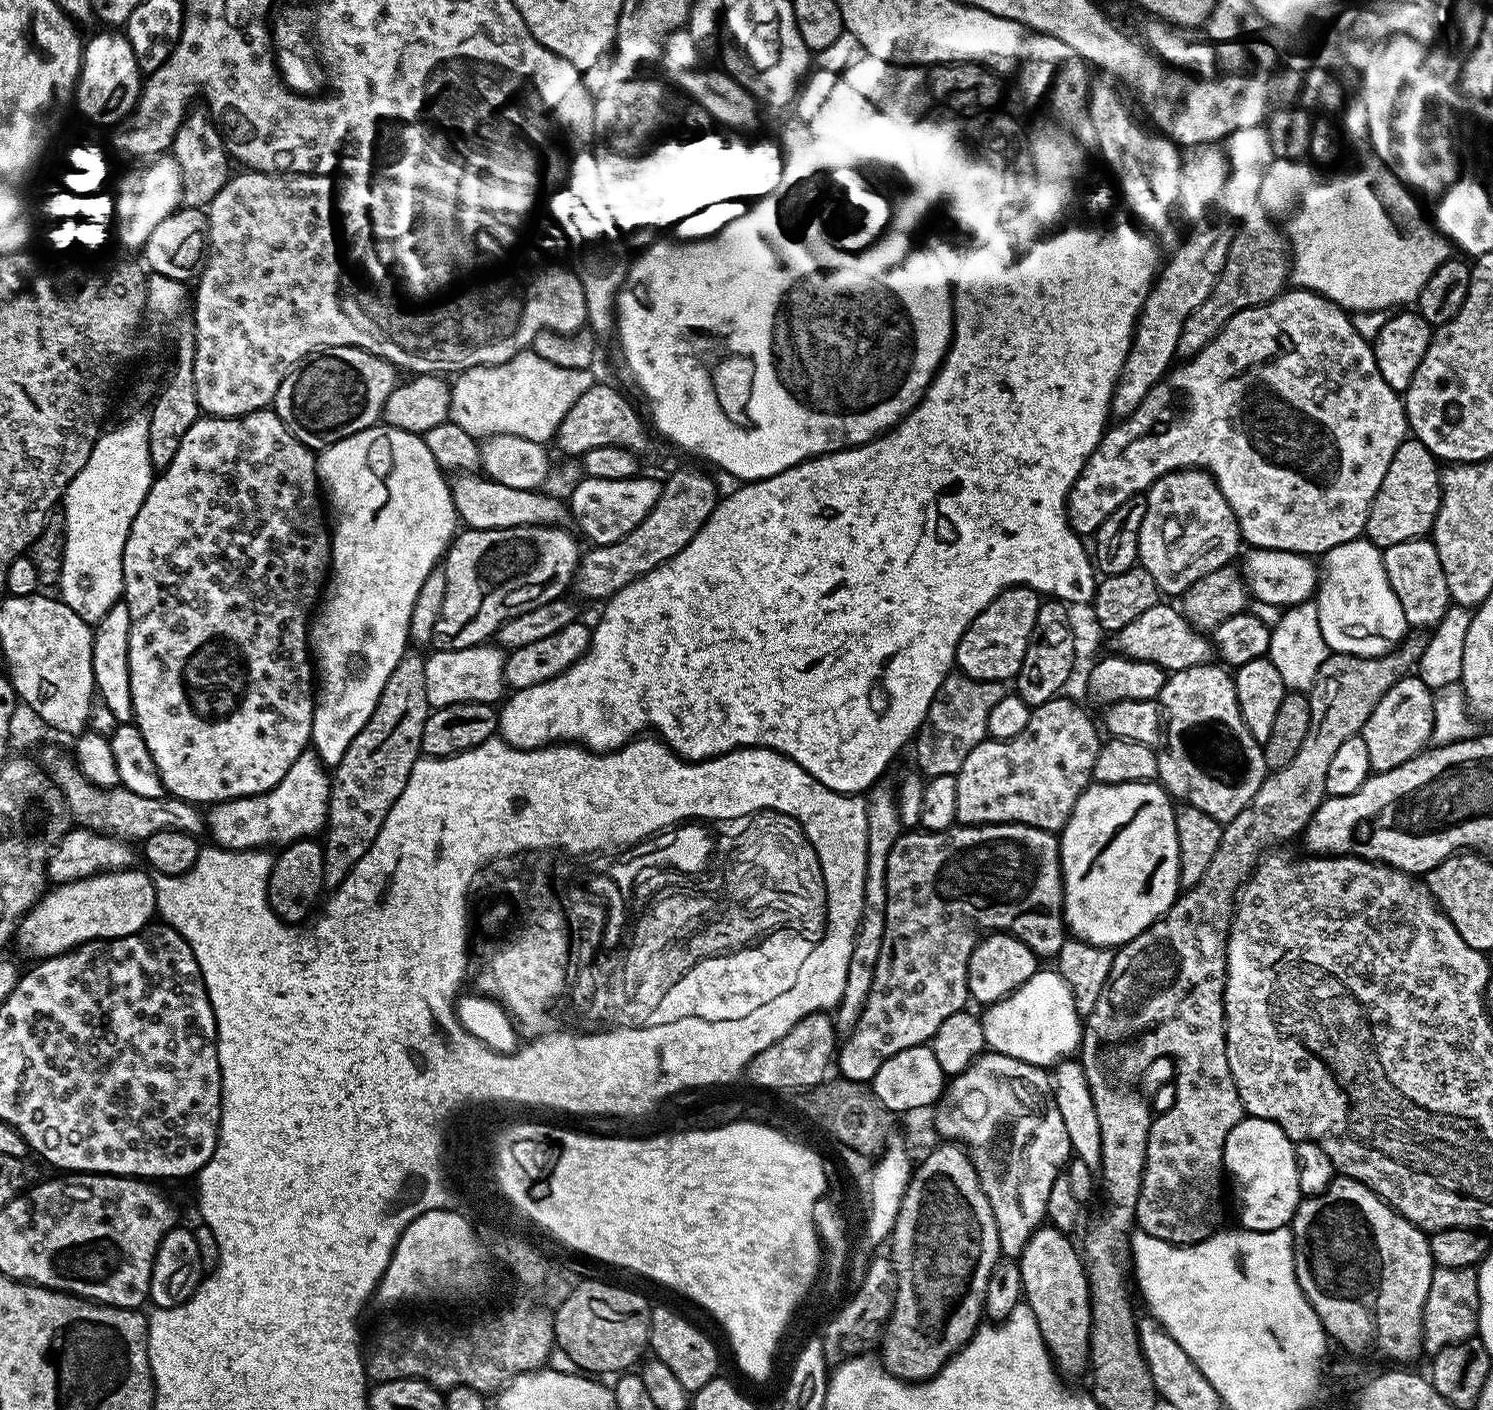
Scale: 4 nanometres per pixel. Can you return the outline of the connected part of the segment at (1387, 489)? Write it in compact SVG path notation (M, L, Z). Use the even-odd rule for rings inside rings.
M1406 438L1394 450L1390 470L1374 494L1374 502L1368 511L1364 536L1369 542L1383 550L1398 542L1418 540L1431 533L1440 509L1440 474L1442 468L1432 451L1422 441Z

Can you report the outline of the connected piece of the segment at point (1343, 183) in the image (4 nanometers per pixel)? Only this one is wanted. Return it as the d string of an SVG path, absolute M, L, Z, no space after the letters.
M1264 126L1234 130L1226 141L1226 155L1232 168L1263 170L1259 207L1269 212L1265 213L1279 225L1290 245L1291 283L1324 296L1349 314L1388 312L1415 305L1422 294L1422 286L1430 282L1434 270L1450 259L1448 241L1436 231L1429 217L1420 213L1417 197L1374 155L1365 154L1357 168L1340 172L1327 180L1320 173L1323 171L1317 170L1311 163L1274 159L1268 129Z

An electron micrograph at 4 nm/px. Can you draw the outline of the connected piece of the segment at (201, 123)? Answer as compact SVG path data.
M189 111L178 126L176 136L172 140L170 154L178 162L182 200L189 208L207 206L230 178L230 171L228 172L230 157L226 151L225 137L207 111Z

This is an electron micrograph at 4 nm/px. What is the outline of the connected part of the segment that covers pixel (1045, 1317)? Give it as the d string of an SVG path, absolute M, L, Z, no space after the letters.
M1041 1226L1018 1257L1023 1299L1038 1322L1053 1364L1065 1377L1080 1376L1083 1372L1085 1375L1090 1364L1092 1339L1092 1290L1086 1264L1077 1245L1075 1248L1068 1239L1058 1228Z

